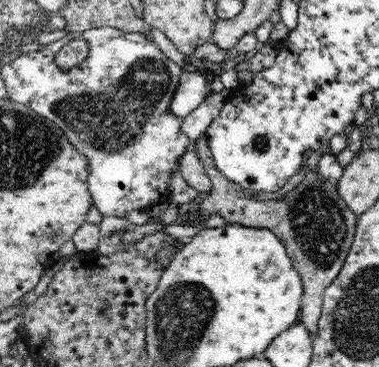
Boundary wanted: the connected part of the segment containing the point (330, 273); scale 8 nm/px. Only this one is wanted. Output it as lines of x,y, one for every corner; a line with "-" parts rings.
206,134
193,141
192,148
199,154
213,184
208,198
200,205
200,210
208,215
218,213
230,224
267,229
281,240
291,259
295,259
294,266
302,277
304,291
299,320
315,336
325,288
337,277
351,249
356,231
357,216
349,210
343,198
339,197
336,182
319,178
317,172
310,172
297,187
286,193
286,200
282,202
253,200
247,198
247,192
225,178
223,172
217,169

